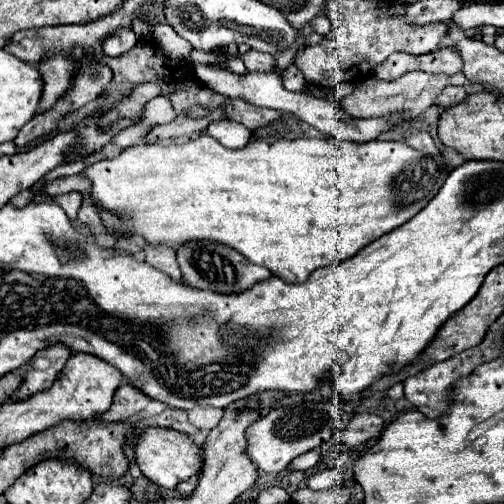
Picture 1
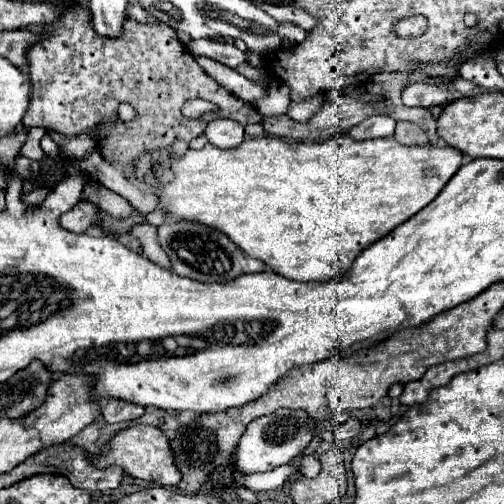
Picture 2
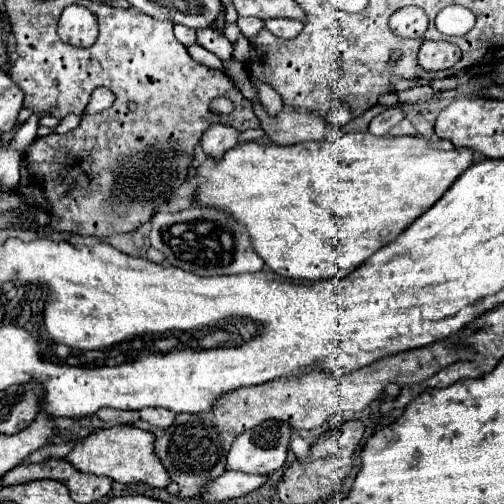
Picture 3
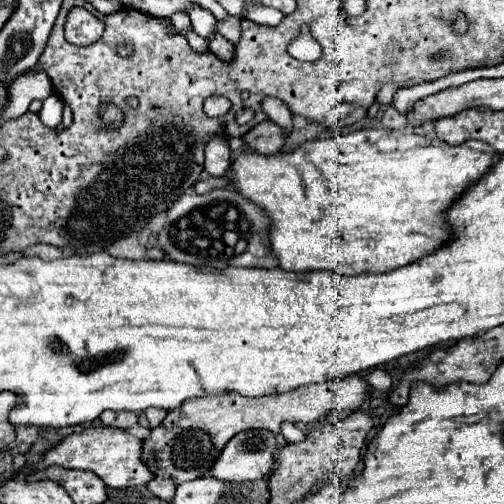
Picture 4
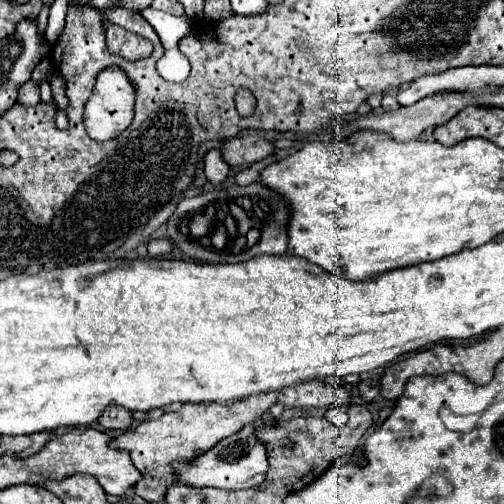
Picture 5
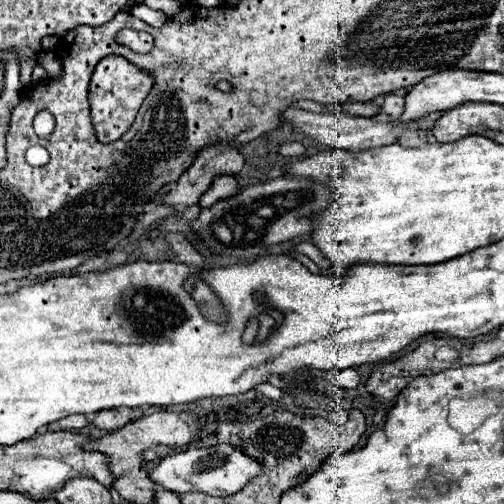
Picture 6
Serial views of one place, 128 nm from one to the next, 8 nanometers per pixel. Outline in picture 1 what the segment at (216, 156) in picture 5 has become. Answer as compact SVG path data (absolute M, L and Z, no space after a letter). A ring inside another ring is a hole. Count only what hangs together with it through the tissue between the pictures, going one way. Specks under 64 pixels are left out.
M232 120L212 122L206 132L212 138L216 138L222 146L228 146L228 148L244 148L244 144L248 144L252 138L252 132L248 128L244 128L240 122L232 122Z

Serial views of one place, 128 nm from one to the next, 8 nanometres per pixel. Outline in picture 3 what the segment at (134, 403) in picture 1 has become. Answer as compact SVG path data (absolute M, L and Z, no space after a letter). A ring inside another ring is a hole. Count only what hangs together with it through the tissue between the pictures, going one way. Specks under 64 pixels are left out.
M102 408L100 412L96 412L96 416L106 422L106 424L134 424L140 414L138 412L124 412L124 410L116 410L116 408Z

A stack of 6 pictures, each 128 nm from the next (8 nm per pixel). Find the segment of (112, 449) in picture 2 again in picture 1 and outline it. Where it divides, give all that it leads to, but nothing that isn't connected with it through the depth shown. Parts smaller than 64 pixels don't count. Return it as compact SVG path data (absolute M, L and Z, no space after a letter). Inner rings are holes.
M146 428L134 436L134 456L140 472L162 488L176 488L178 482L188 480L202 468L202 448L198 448L186 434L172 428Z

